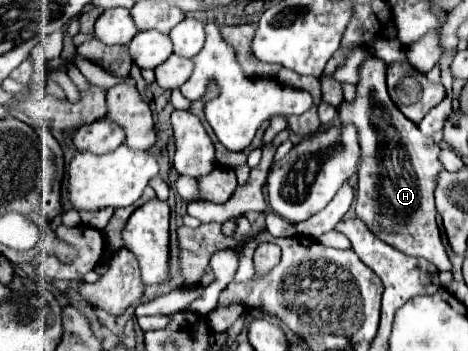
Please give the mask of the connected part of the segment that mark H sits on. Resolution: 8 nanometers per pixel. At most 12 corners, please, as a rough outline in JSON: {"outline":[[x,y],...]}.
{"outline":[[368,56],[338,118],[360,144],[356,216],[452,270],[434,190],[440,146]]}

